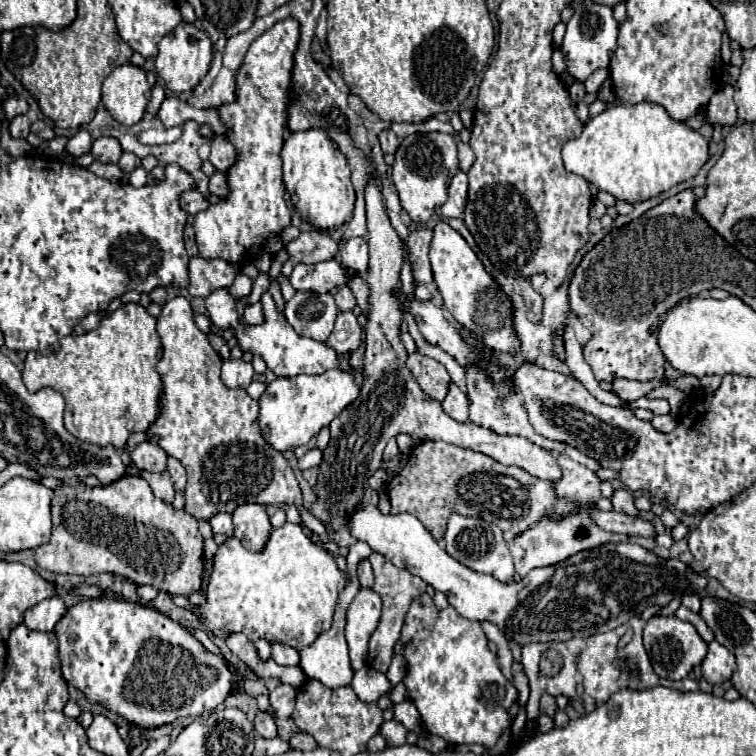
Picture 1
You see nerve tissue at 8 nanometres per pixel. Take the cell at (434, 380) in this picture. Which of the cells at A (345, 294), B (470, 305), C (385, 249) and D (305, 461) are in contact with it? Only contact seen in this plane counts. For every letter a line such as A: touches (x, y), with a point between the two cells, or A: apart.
A: apart
B: apart
C: touches (419, 383)
D: apart

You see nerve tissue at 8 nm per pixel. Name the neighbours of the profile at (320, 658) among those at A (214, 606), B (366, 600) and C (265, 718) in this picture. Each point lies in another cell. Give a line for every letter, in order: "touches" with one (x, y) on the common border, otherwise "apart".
A: touches (333, 613)
B: touches (344, 630)
C: apart

